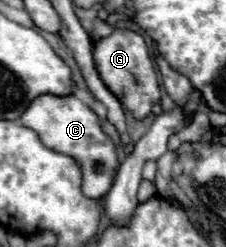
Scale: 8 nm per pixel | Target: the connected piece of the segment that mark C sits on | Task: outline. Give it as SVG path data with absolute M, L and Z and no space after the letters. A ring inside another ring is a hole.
M50 94L38 96L22 114L20 122L32 128L40 136L46 148L56 150L60 154L68 154L76 162L80 162L82 176L84 176L82 190L88 198L102 198L110 190L118 168L118 148L114 140L102 130L100 118L76 96L66 96L66 98L58 98Z

